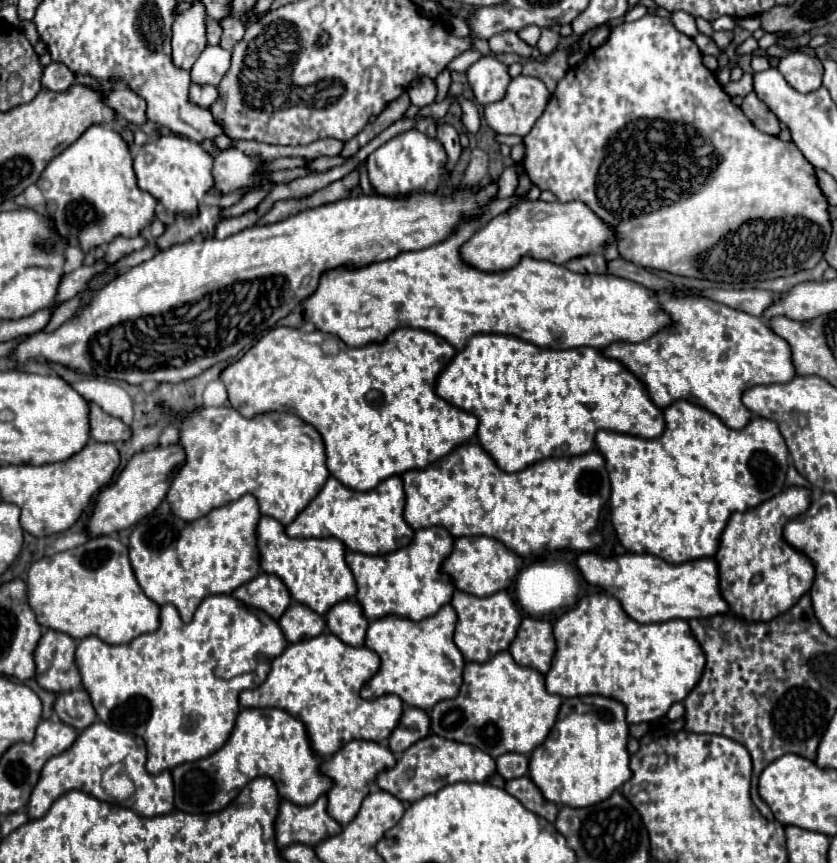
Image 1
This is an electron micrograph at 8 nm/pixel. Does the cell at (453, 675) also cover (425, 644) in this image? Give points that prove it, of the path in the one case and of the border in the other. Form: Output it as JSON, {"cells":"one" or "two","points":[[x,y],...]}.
{"cells":"one","points":[[430,668]]}

